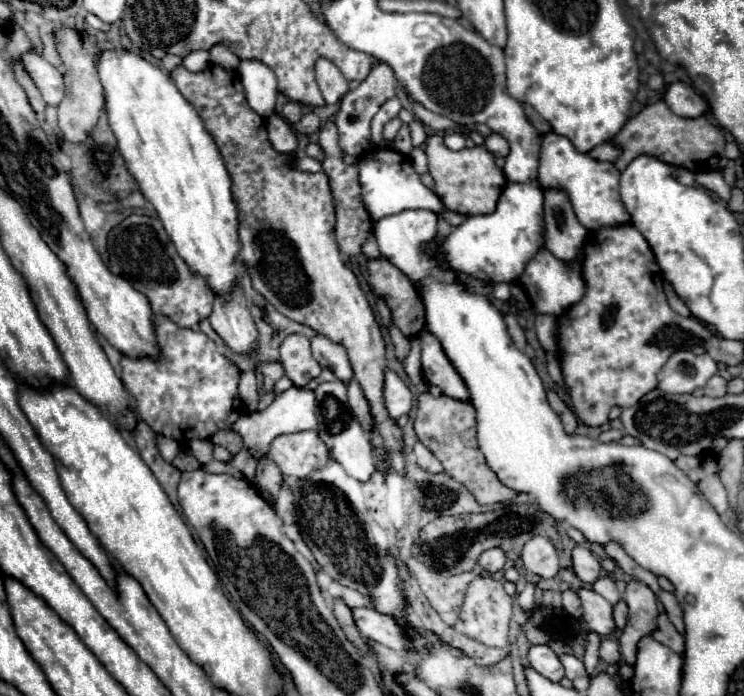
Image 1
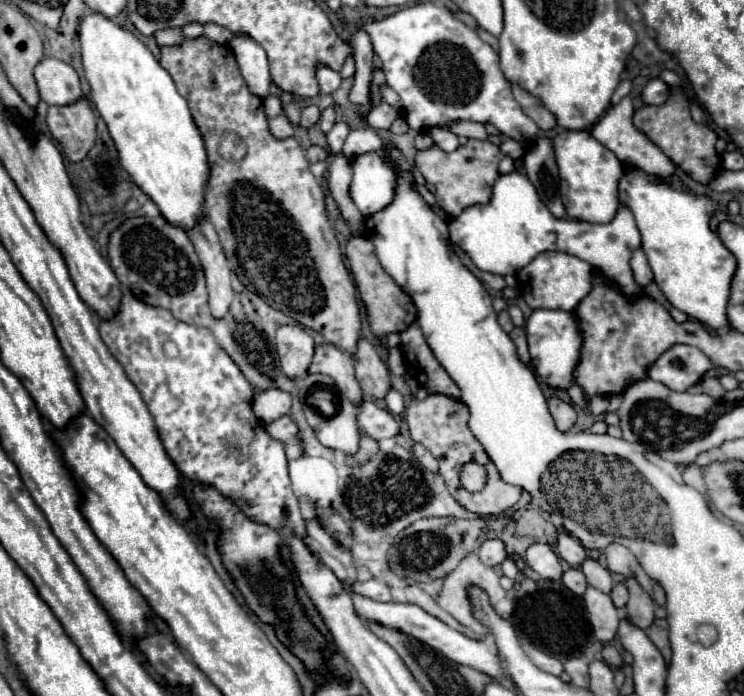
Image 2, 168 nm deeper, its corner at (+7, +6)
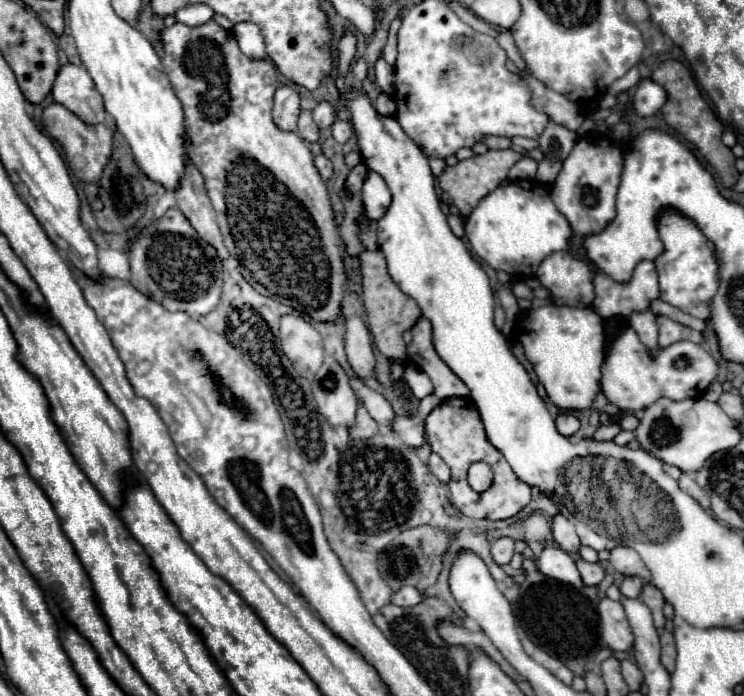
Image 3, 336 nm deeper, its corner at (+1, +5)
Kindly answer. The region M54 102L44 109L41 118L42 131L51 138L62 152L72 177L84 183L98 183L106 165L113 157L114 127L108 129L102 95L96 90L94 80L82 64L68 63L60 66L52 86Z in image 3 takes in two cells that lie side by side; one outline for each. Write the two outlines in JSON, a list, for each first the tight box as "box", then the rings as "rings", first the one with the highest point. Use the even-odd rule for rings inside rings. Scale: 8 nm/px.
[{"box":[51,63,107,125],"rings":[[[68,63],[60,66],[52,86],[51,96],[55,103],[64,105],[89,125],[107,123],[102,95],[96,90],[94,80],[82,64]]]},{"box":[41,102,116,183],"rings":[[[55,102],[48,105],[43,112],[41,118],[42,131],[60,148],[72,177],[84,183],[98,183],[102,178],[106,165],[112,160],[114,155],[113,138],[116,129],[111,125],[111,129],[108,129],[110,124],[108,122],[94,125],[84,123],[72,111],[66,109],[64,105]]]}]

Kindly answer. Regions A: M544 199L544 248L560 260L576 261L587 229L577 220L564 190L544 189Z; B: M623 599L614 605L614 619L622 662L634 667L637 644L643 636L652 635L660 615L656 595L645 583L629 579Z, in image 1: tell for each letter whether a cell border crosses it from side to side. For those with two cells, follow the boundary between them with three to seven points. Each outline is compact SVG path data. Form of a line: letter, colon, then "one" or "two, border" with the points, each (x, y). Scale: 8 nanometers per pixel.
A: one
B: two, border (623, 598), (628, 609), (626, 624), (619, 632)

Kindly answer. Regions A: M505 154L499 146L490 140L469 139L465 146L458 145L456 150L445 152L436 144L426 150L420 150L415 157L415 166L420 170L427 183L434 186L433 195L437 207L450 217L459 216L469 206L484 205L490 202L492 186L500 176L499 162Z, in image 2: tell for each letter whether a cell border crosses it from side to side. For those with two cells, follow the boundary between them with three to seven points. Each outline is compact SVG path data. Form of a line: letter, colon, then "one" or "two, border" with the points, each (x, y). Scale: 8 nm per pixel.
A: one

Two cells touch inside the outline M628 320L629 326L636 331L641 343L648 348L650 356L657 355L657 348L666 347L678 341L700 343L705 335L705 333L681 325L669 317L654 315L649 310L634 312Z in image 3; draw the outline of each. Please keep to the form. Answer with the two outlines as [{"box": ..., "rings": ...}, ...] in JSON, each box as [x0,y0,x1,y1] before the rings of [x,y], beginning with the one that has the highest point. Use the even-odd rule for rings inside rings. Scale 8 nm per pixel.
[{"box":[629,311,659,356],"rings":[[[652,311],[634,312],[630,317],[629,326],[636,331],[641,343],[648,348],[650,356],[657,355],[657,348],[659,348],[659,328],[657,325],[657,315]]]},{"box":[657,316,705,348],"rings":[[[657,316],[657,325],[659,328],[659,348],[682,340],[700,343],[703,341],[705,335],[703,332],[695,331],[695,329],[681,325],[666,316]]]}]

